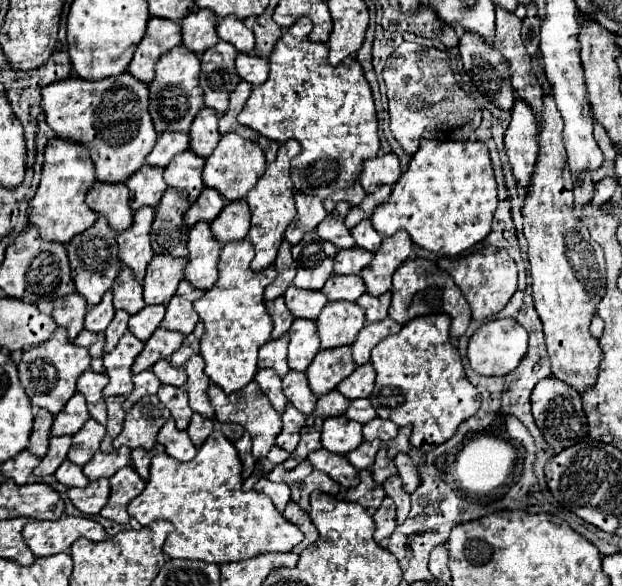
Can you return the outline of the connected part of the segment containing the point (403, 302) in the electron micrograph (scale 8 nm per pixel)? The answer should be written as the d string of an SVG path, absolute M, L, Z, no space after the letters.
M409 259L405 261L393 275L393 287L391 287L393 299L389 307L389 317L397 323L407 323L419 315L429 313L445 313L451 317L451 337L461 337L471 321L471 309L467 299L463 297L461 289L453 283L451 275L447 271L441 271L435 263L427 259Z

